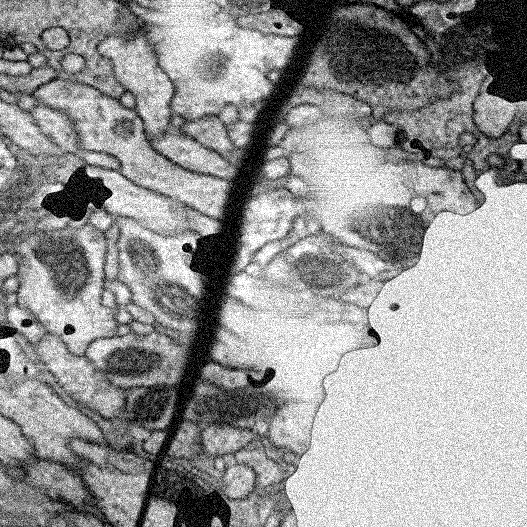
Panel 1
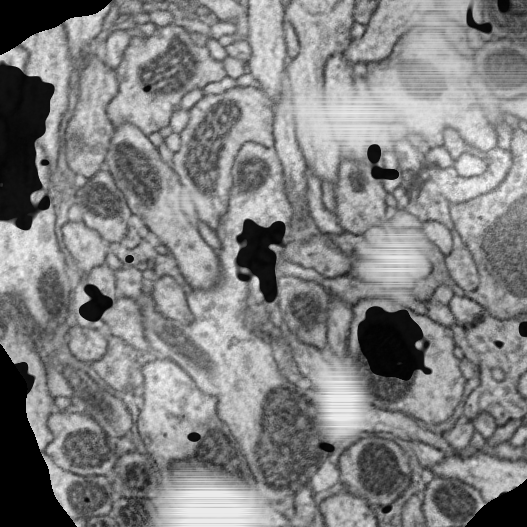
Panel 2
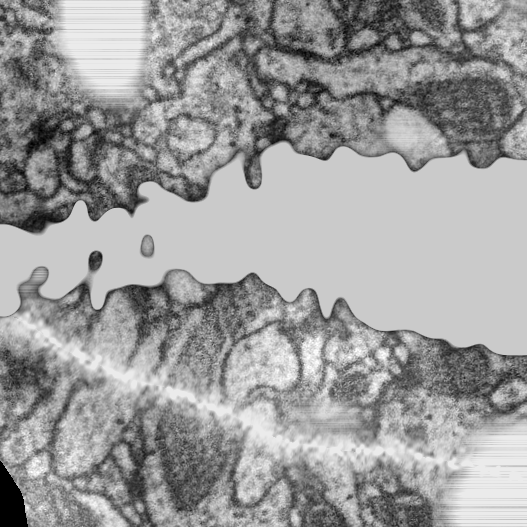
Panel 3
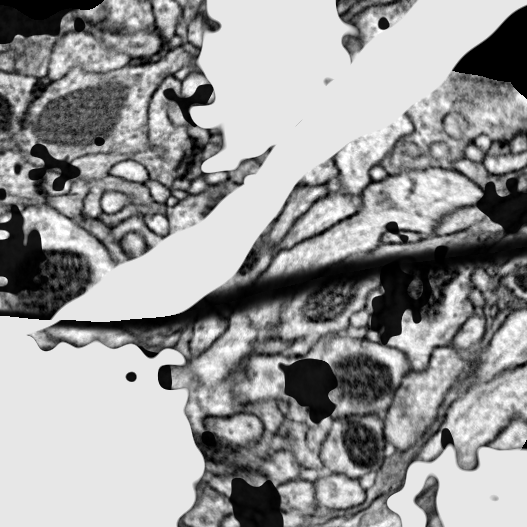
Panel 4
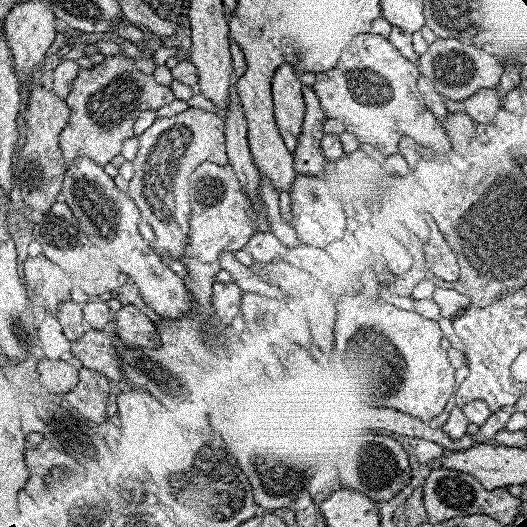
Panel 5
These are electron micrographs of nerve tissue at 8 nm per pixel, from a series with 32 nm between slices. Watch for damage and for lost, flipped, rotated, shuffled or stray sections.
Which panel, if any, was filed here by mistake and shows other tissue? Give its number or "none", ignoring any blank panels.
3

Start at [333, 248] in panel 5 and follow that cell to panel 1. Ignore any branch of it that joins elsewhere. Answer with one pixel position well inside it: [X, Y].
[276, 170]

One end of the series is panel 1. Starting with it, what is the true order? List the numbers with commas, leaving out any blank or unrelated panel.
1, 4, 2, 5

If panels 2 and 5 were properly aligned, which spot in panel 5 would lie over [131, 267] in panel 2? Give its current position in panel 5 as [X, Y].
[96, 297]

